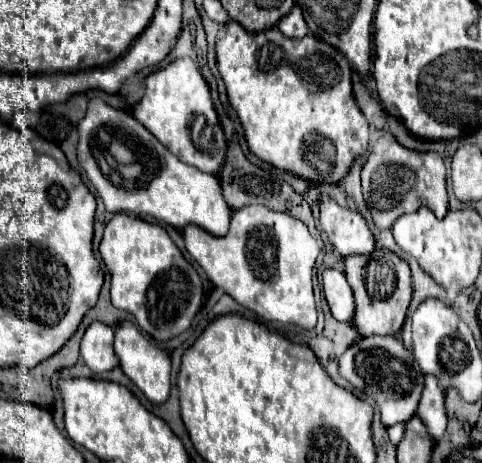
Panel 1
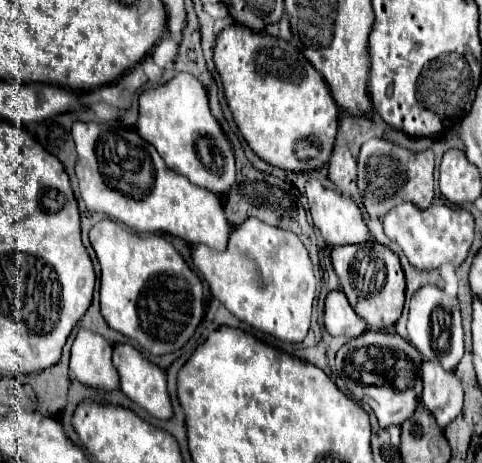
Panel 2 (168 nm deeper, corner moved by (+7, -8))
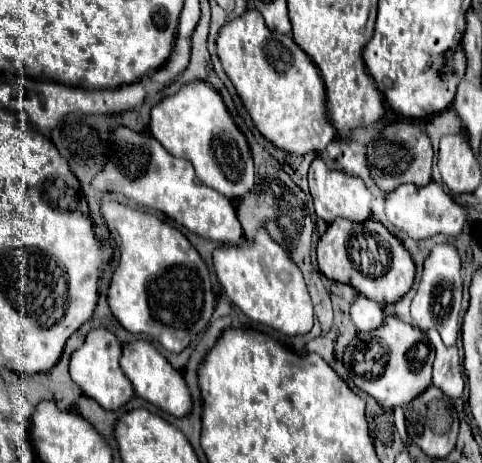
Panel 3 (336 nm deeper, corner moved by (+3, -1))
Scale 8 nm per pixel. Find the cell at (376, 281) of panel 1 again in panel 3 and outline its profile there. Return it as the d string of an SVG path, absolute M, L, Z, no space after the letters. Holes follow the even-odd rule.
M337 217L337 221L327 227L317 243L317 263L325 277L351 285L379 305L399 301L411 289L415 277L415 263L409 251L395 235L387 231L381 221L375 219L355 223Z

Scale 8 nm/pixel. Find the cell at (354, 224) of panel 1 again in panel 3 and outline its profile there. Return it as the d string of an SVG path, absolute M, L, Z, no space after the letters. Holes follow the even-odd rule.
M315 159L309 167L309 191L315 203L315 213L317 217L325 219L327 223L331 223L335 217L343 217L349 221L365 221L371 213L371 193L367 189L367 185L353 175L345 175L341 171L331 171L323 159Z

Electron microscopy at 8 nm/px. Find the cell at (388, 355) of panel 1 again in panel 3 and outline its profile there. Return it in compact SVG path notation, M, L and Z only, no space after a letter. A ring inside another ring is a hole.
M387 315L385 325L371 331L359 333L355 341L347 347L345 365L353 365L353 383L377 399L383 409L393 409L407 405L431 385L431 365L433 365L433 345L425 331L401 321L397 315ZM377 349L387 349L377 361ZM361 365L385 365L381 375L361 375Z

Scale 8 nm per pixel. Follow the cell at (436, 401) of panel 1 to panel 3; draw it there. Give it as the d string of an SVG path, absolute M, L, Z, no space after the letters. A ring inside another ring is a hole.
M429 329L427 335L437 349L435 363L433 363L433 385L439 387L451 401L455 401L461 397L463 385L465 385L457 347L447 347L441 341L437 329Z

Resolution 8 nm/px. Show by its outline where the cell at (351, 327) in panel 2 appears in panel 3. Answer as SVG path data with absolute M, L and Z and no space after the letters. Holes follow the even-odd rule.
M359 295L357 301L351 305L351 319L359 331L373 331L383 325L385 311L375 301Z

